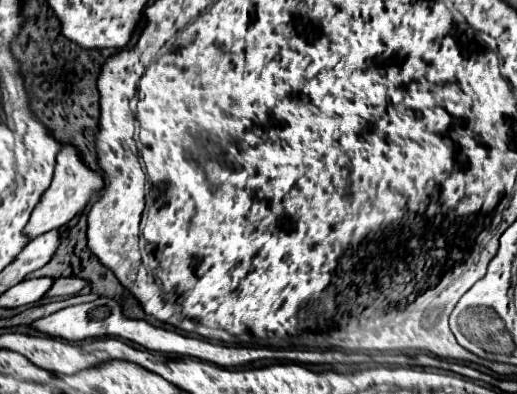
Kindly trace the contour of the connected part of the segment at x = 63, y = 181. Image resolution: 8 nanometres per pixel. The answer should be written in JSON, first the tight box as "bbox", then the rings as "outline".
{"bbox":[27,143,105,239],"outline":[[[67,143],[59,155],[57,155],[57,167],[55,167],[55,175],[53,181],[47,189],[47,193],[43,195],[43,201],[39,201],[39,205],[35,207],[35,213],[31,213],[31,221],[27,225],[27,233],[31,233],[31,239],[35,239],[37,235],[51,231],[51,229],[59,229],[65,223],[69,223],[77,213],[81,213],[87,203],[93,199],[93,195],[97,195],[101,189],[105,187],[103,183],[103,173],[91,169],[85,159],[83,153],[73,145]]]}

